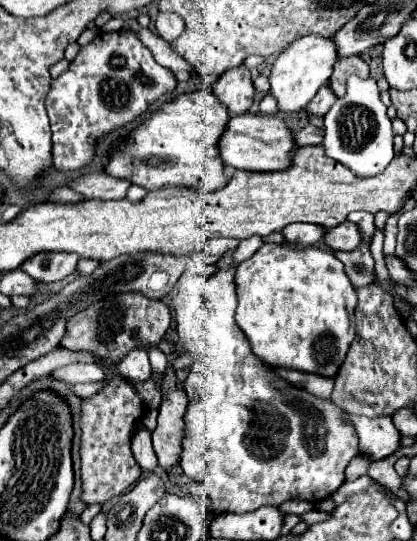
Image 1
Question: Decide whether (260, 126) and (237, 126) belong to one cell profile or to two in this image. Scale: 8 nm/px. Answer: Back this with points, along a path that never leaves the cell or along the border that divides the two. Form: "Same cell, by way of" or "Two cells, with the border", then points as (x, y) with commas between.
Same cell, by way of (249, 123)

